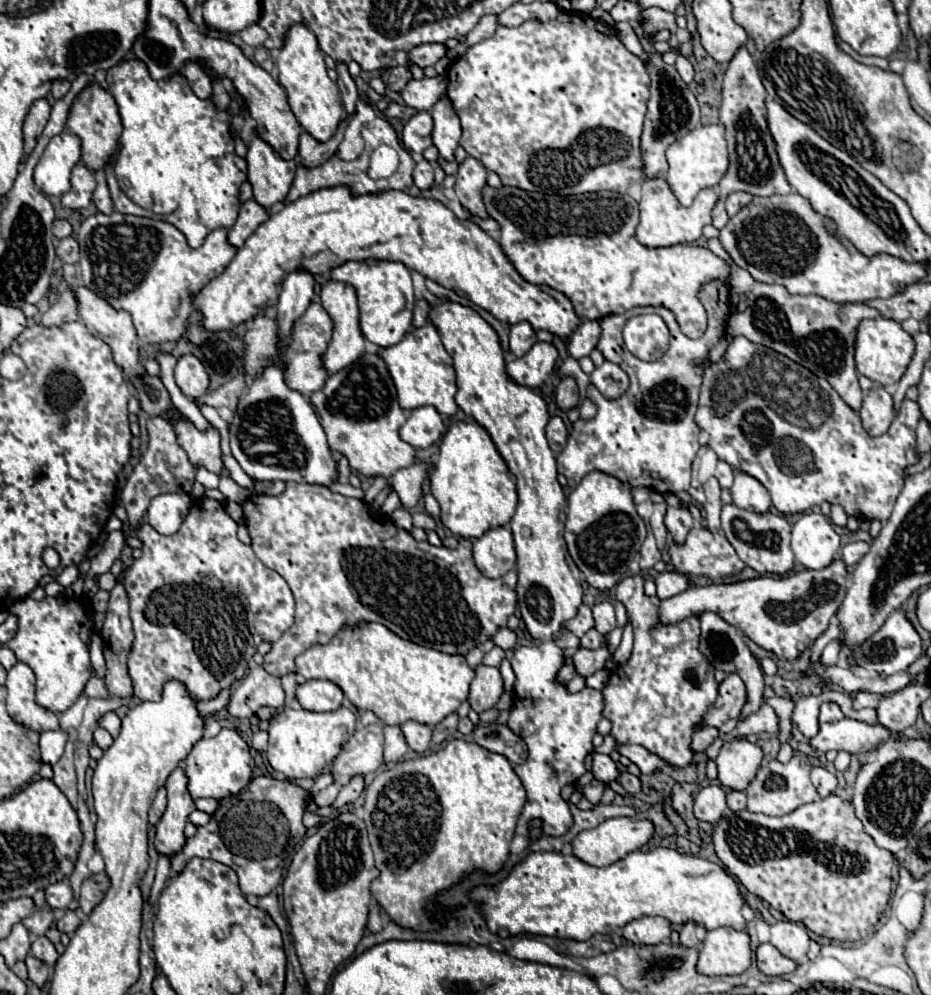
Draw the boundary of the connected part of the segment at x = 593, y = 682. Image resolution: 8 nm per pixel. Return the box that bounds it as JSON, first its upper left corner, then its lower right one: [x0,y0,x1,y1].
[586,671,608,689]

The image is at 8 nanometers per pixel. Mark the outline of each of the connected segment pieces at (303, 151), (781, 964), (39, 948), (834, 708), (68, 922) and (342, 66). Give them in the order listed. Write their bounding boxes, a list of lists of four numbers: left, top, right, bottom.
[[300,117,350,167],[756,943,796,977],[32,937,58,967],[820,703,844,723],[58,911,80,935],[336,61,358,115]]

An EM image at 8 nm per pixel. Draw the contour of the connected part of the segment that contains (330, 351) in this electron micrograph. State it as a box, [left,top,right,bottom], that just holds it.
[320,281,364,373]

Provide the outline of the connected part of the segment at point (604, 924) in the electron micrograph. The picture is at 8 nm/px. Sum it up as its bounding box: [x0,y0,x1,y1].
[472,847,746,941]

